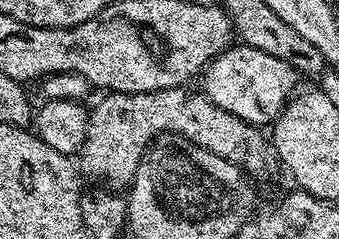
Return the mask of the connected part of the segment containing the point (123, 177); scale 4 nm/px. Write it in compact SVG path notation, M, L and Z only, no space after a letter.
M182 86L150 93L105 94L104 100L91 108L88 139L78 152L79 170L97 179L100 182L97 184L112 189L127 188L148 148L167 134L188 138L194 145L214 153L214 157L222 157L254 177L270 174L276 163L278 167L278 159L272 156L273 148L261 128L234 117L234 113L226 113L199 90L188 90Z

